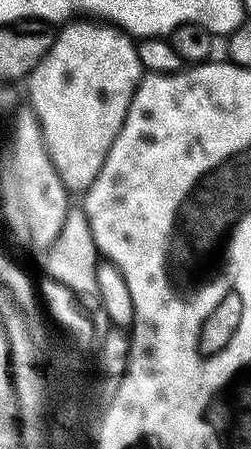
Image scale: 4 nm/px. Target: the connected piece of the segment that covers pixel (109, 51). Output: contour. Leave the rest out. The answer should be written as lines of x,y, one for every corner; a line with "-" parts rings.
77,18
66,23
54,35
51,50
27,78
28,107
37,115
45,149
48,150
51,162
61,175
66,188
81,194
95,182
109,156
115,138
121,133
127,118
127,110
142,79
143,69
134,37
122,32
120,28
108,22
98,22
93,18

